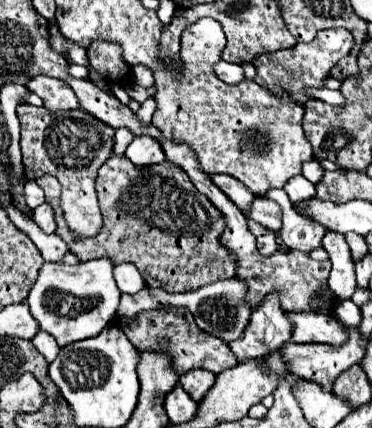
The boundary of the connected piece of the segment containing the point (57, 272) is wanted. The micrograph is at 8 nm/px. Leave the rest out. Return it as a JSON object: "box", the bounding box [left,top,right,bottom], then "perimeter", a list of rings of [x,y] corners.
{"box":[27,257,121,347],"perimeter":[[[107,257],[85,261],[73,267],[65,263],[43,265],[39,279],[27,297],[27,303],[39,327],[53,335],[59,347],[95,337],[111,321],[121,297],[113,279],[113,267],[113,261]]]}

